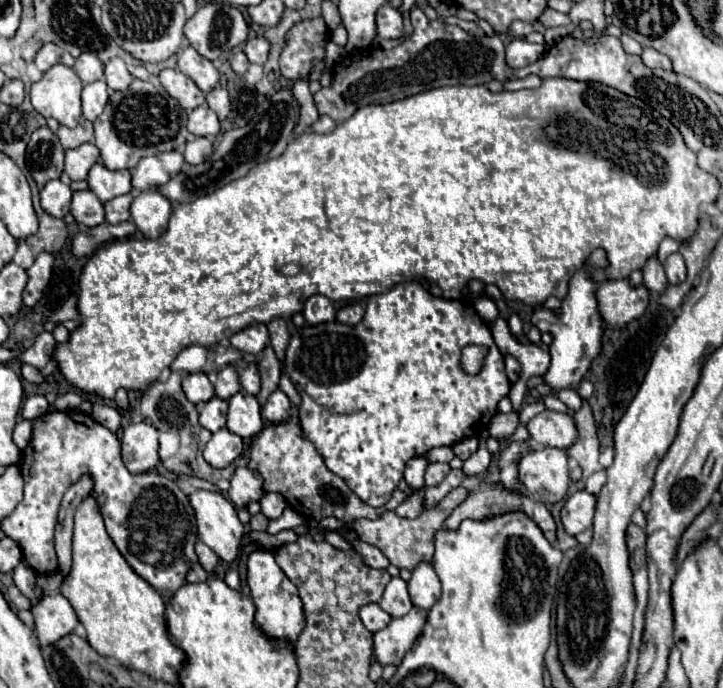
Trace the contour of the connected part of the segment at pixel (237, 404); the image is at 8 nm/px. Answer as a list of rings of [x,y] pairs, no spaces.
[[[238,391],[228,403],[228,429],[232,433],[240,437],[252,437],[262,431],[264,425],[260,417],[260,405],[254,395],[244,395],[244,391]]]

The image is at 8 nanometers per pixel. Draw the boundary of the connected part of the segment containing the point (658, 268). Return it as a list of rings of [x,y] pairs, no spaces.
[[[652,255],[652,257],[646,261],[646,265],[644,265],[642,271],[644,271],[644,285],[646,285],[648,289],[658,291],[658,293],[662,293],[662,291],[666,289],[668,281],[666,281],[666,273],[664,273],[664,267],[662,267],[658,255]]]

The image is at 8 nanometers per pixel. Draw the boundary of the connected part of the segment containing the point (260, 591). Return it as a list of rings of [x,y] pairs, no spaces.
[[[252,551],[248,557],[248,587],[256,605],[256,625],[274,639],[296,641],[304,629],[304,607],[298,597],[298,589],[286,577],[286,573],[274,561],[270,551]]]

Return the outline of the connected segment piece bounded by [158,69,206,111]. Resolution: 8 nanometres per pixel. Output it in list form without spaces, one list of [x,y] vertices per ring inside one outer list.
[[[162,69],[158,75],[162,87],[180,101],[180,107],[186,111],[192,111],[194,107],[206,103],[206,93],[196,87],[196,83],[180,73],[178,69]]]

